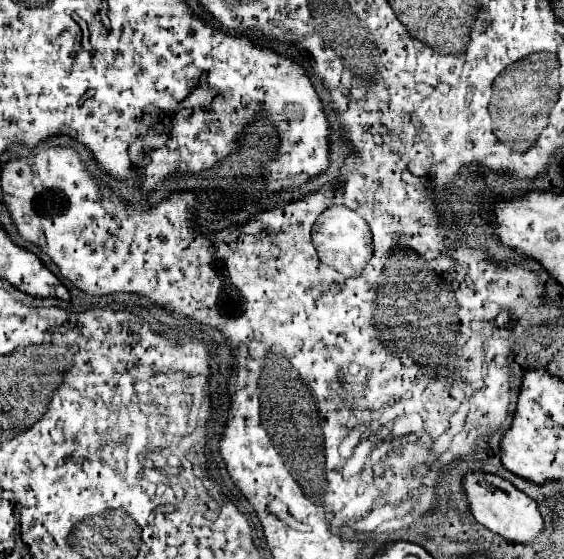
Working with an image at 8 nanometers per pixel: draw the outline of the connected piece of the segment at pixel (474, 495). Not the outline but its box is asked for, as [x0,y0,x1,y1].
[463,472,545,542]

